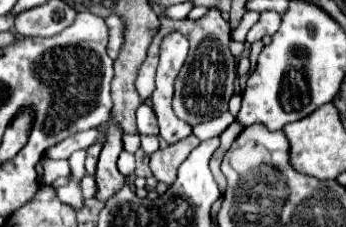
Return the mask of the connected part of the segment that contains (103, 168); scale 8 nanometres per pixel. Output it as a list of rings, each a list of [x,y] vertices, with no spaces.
[[[109,121],[109,137],[103,145],[99,163],[97,163],[97,199],[107,201],[117,189],[121,189],[123,185],[123,175],[117,169],[117,157],[123,151],[123,143],[121,143],[121,129]]]

